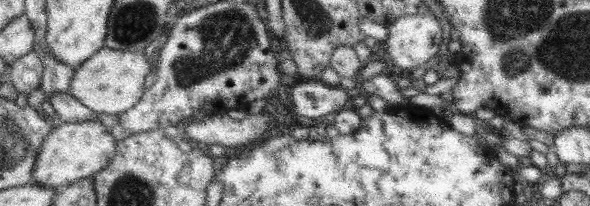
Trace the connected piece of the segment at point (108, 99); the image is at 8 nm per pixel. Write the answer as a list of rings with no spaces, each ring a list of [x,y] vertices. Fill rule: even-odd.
[[[106,46],[75,70],[70,93],[98,113],[121,115],[140,104],[147,91],[146,80],[155,75],[156,66],[145,51],[123,51]]]

